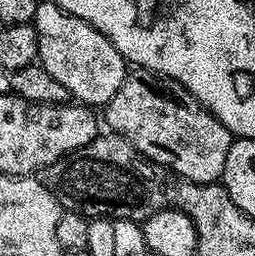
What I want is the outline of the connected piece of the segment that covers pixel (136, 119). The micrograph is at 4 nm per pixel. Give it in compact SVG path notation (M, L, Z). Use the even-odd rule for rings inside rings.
M136 70L125 75L118 94L106 106L108 124L113 133L134 146L147 160L169 168L174 174L199 184L215 184L223 177L226 153L233 142L233 134L214 118L178 82L157 72Z

